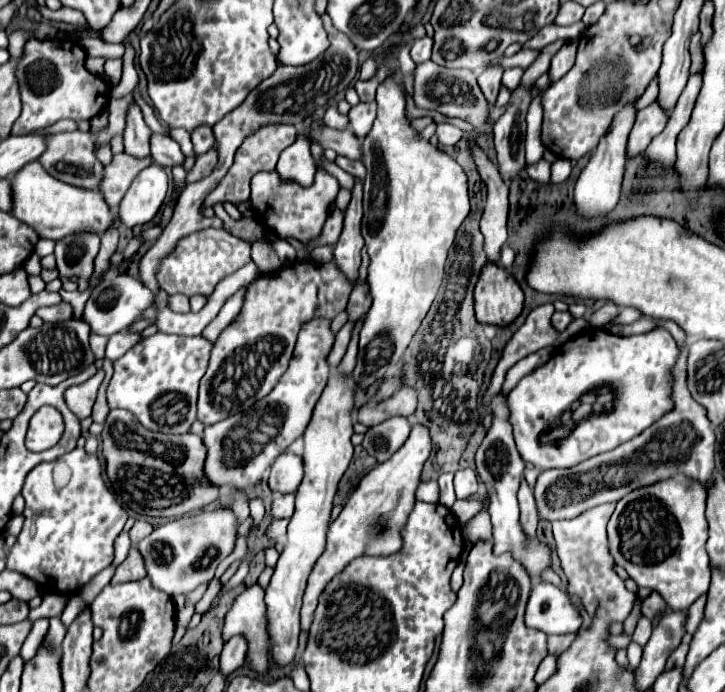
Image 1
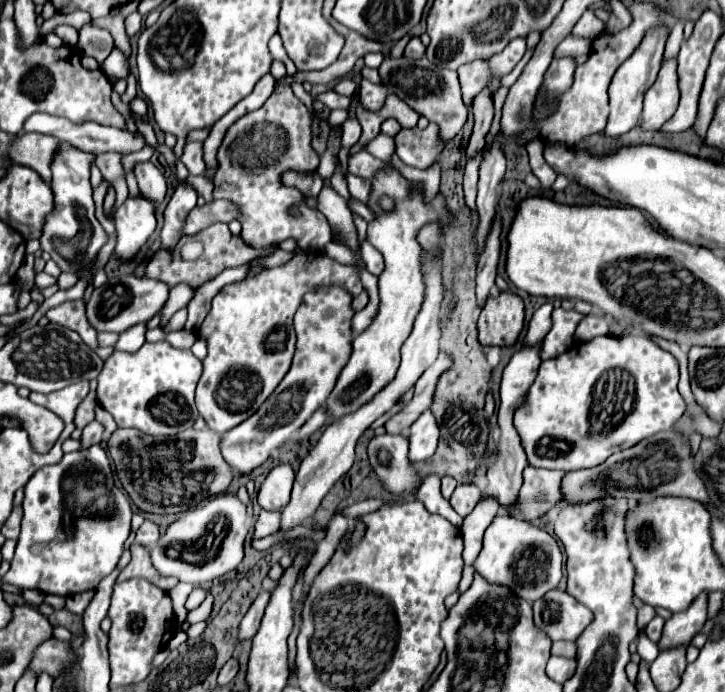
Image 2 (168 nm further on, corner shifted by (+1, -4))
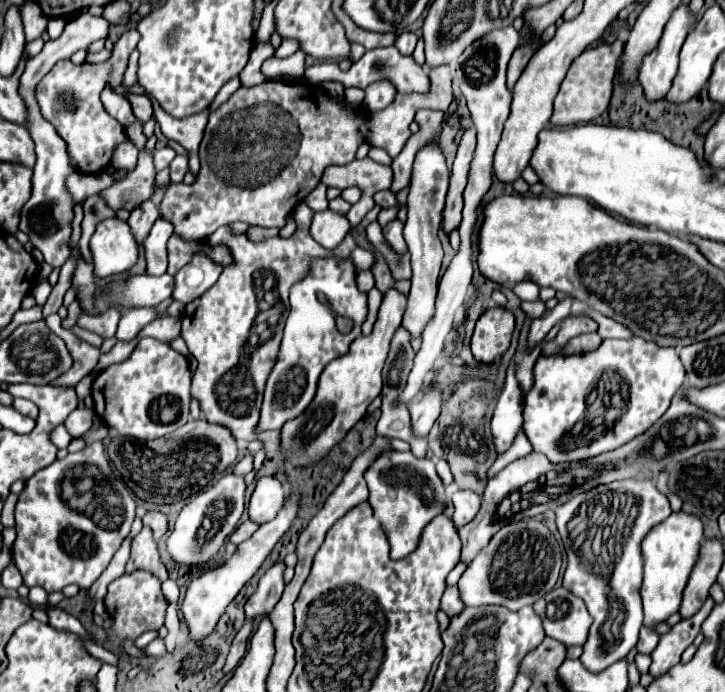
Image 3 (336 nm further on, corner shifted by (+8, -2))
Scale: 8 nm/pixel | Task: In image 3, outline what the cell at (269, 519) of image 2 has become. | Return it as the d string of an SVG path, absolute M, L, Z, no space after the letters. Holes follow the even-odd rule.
M244 520L244 522L238 526L238 530L232 534L230 540L232 540L234 544L240 544L240 542L244 542L248 536L252 536L256 530L258 530L258 524L256 524L256 522Z

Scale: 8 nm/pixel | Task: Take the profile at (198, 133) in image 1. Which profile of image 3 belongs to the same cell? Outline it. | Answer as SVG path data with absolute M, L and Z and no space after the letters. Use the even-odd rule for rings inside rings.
M178 154L172 160L172 164L170 164L170 180L172 182L182 182L182 178L184 178L186 172L188 172L188 158L182 156L182 154Z

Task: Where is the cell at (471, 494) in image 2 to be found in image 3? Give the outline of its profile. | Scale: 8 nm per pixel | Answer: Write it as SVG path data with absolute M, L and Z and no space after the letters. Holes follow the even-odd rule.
M456 490L452 494L452 504L454 504L454 522L462 526L464 522L470 522L480 510L480 496L472 490Z

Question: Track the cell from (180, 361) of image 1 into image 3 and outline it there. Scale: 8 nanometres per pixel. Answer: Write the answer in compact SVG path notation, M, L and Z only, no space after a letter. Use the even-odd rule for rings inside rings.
M142 338L128 360L108 366L94 378L92 398L94 412L100 412L100 420L114 428L120 436L132 436L140 440L154 440L174 432L188 422L190 414L190 382L192 372L188 358L172 350L168 344L156 338ZM174 398L178 404L178 416L170 424L160 422L160 410L168 400Z

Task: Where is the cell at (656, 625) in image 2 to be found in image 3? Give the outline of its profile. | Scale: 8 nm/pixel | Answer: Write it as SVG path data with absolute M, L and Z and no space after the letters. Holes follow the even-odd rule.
M642 626L642 630L640 630L640 640L638 640L638 644L636 644L638 652L650 654L650 652L656 648L656 644L658 644L658 634L656 634L652 628Z

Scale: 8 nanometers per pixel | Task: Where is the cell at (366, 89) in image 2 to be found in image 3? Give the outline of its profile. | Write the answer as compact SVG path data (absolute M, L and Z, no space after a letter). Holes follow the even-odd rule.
M376 82L366 88L366 98L364 98L362 106L370 112L384 110L394 102L394 96L396 96L396 90L390 82Z

